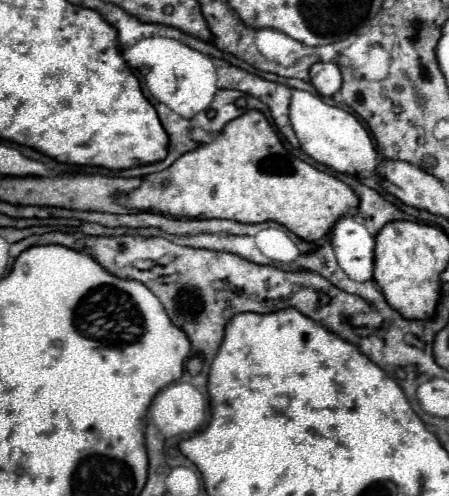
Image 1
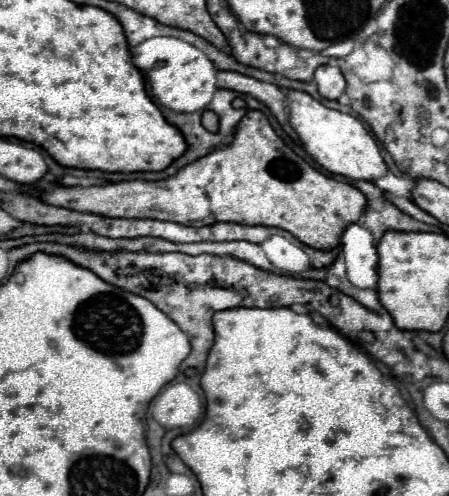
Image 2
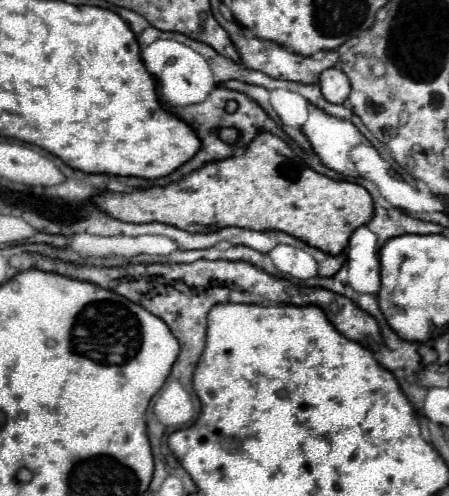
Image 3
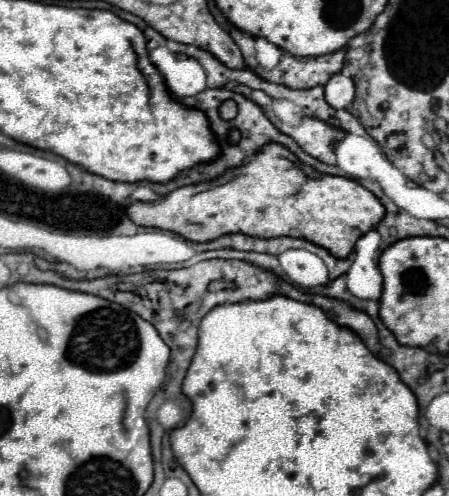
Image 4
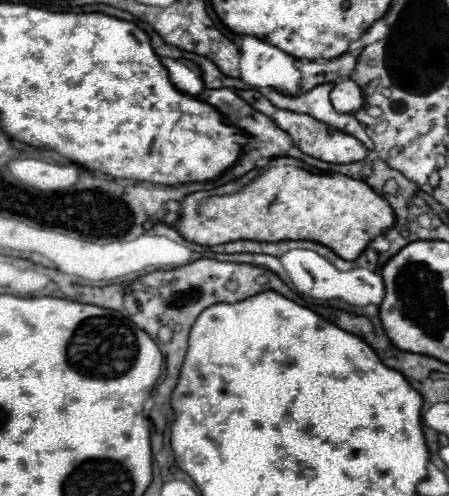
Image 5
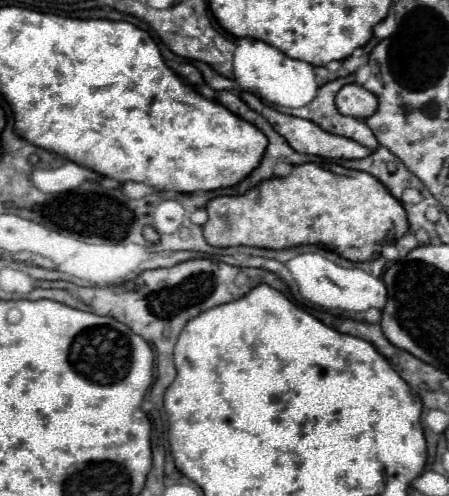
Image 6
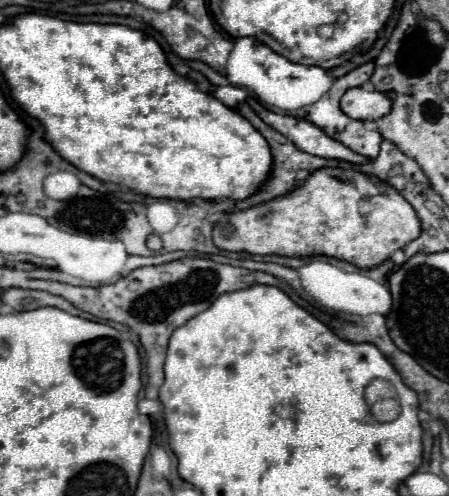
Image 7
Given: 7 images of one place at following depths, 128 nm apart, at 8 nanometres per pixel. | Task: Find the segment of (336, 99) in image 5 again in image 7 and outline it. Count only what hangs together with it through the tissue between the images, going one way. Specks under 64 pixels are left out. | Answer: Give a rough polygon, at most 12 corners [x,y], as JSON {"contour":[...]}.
{"contour":[[358,86],[344,92],[340,108],[356,120],[378,120],[392,102]]}

